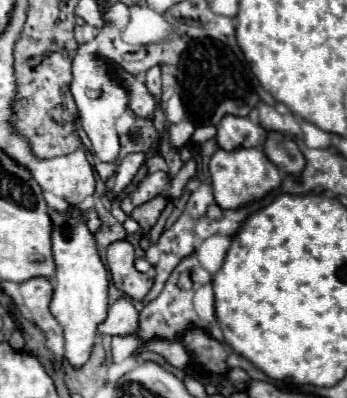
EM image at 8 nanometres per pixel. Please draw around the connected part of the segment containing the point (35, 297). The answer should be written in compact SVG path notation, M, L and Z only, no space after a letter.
M34 277L24 283L20 283L22 301L32 315L32 321L42 331L52 331L56 335L62 335L62 325L52 317L50 313L50 299L52 299L52 283L44 277Z

